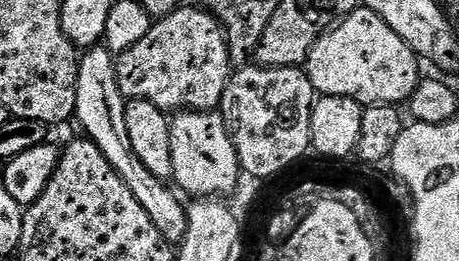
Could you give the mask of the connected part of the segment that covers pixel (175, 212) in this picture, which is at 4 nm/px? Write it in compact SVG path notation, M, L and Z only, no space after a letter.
M99 44L89 47L78 59L78 79L76 80L76 108L74 118L82 125L81 133L94 142L111 167L126 184L132 196L140 200L140 208L148 212L152 224L156 224L156 232L164 236L171 244L180 244L188 232L187 203L177 198L173 189L169 190L163 179L152 176L140 156L132 152L132 140L128 140L128 120L126 104L128 99L120 92L120 84L116 76L116 58Z

